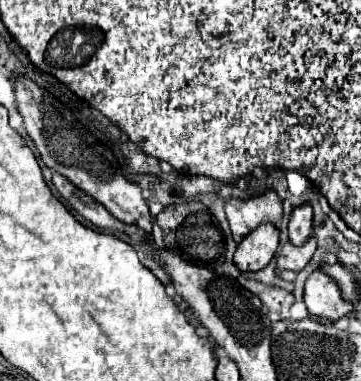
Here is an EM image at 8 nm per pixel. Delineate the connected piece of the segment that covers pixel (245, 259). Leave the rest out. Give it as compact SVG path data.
M260 224L250 234L246 234L234 254L236 268L238 270L264 268L272 260L278 248L278 236L280 236L278 226L272 226L272 224Z

